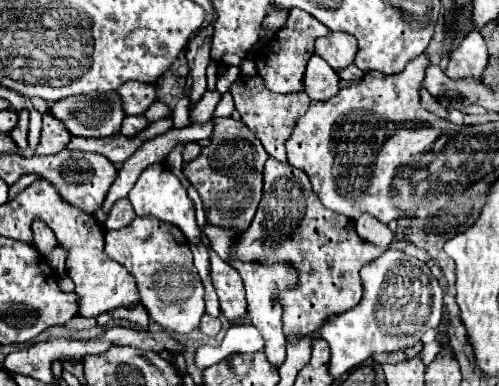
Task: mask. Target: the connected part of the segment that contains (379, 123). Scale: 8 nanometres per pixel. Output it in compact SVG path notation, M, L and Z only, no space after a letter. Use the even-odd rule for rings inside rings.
M420 54L404 68L404 72L398 72L392 76L386 76L382 72L368 72L360 82L354 82L352 86L342 88L330 100L312 102L308 112L298 120L298 124L294 126L294 132L290 134L290 140L286 140L286 156L292 166L308 174L314 192L318 194L318 198L326 208L338 214L344 214L352 220L368 212L386 224L390 220L404 216L404 210L392 206L392 196L394 196L392 180L398 176L398 170L404 166L412 166L412 162L420 154L430 152L430 146L434 146L434 142L440 136L454 140L462 132L460 126L446 122L422 108L420 90L424 88L422 80L426 76L428 66L430 66L428 54ZM360 112L372 112L382 118L360 118Z

